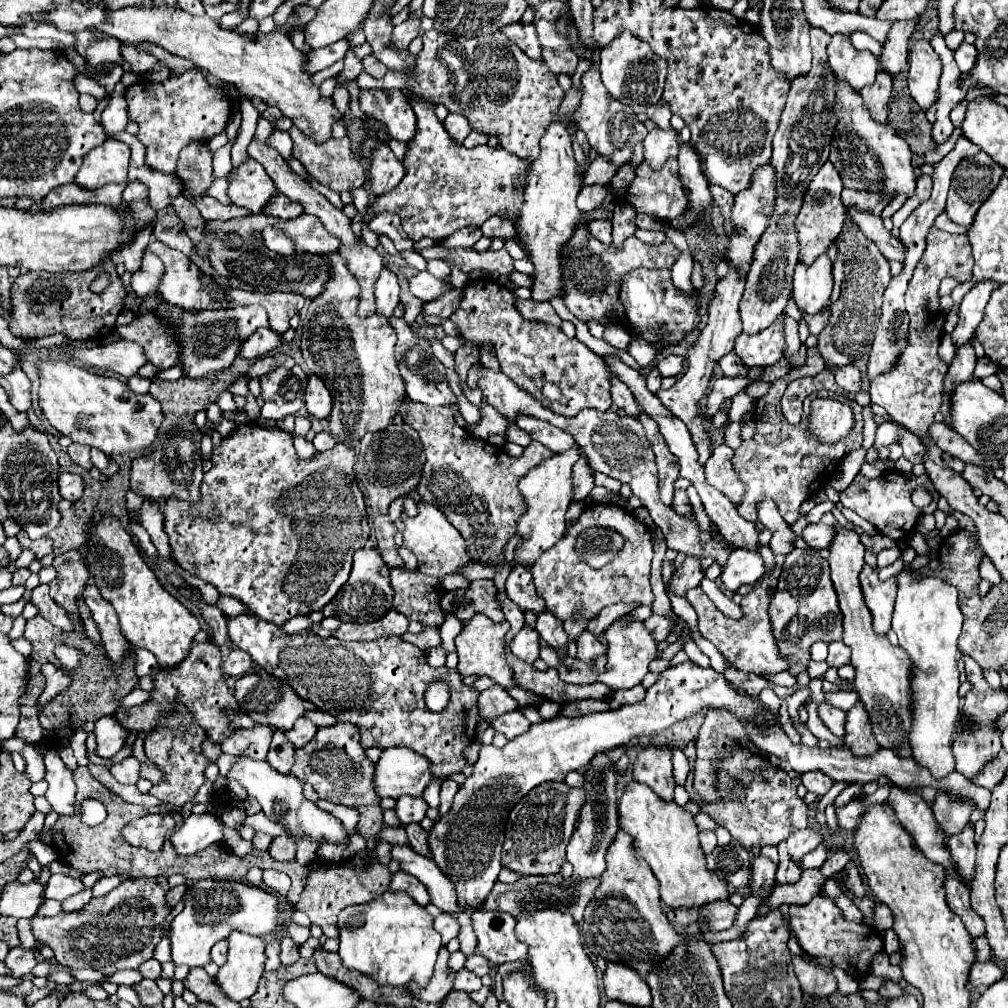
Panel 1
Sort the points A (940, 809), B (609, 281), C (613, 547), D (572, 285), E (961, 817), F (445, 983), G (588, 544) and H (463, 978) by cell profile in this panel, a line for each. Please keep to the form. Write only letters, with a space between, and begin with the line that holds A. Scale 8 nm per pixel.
A E
B D
C G
F
H

